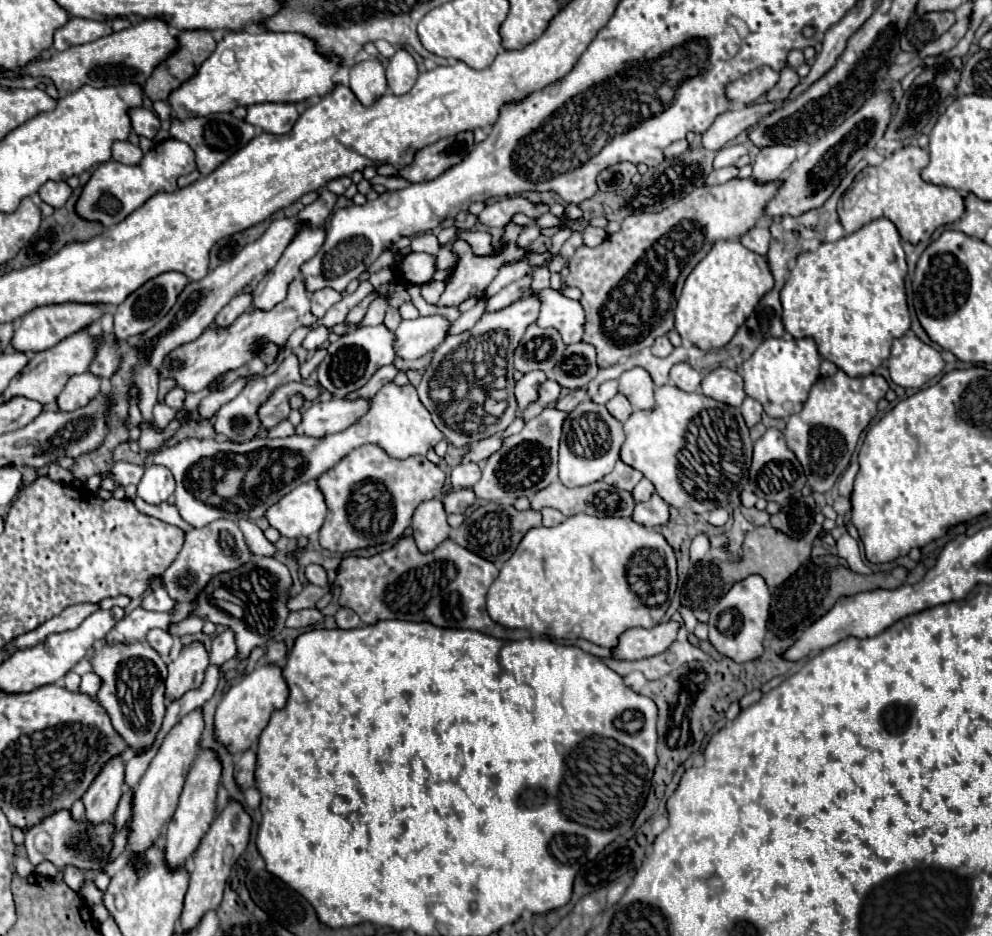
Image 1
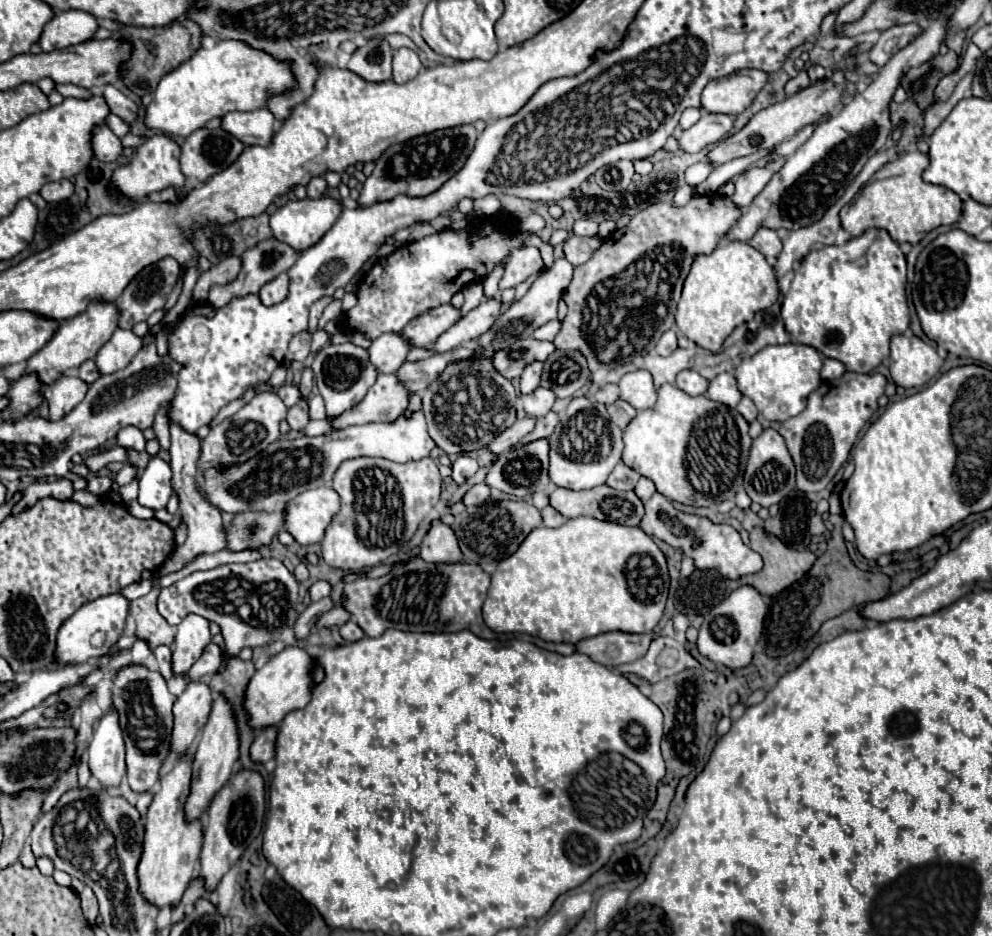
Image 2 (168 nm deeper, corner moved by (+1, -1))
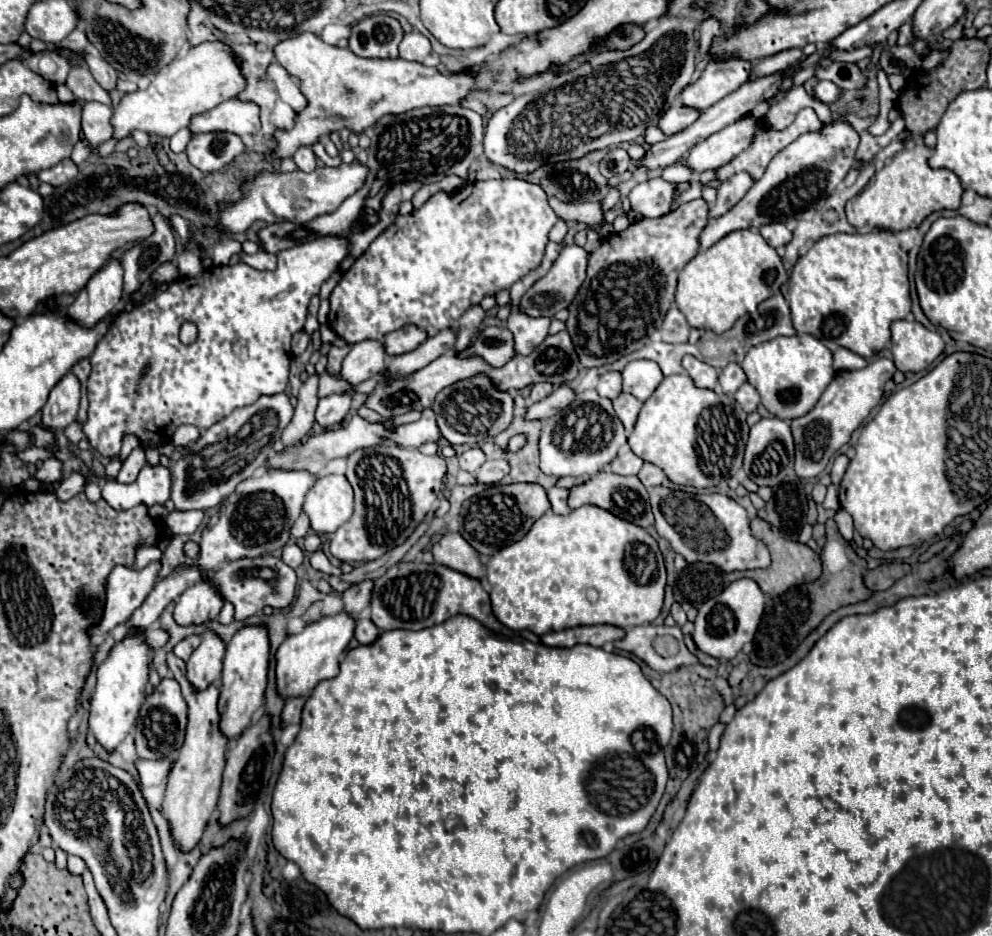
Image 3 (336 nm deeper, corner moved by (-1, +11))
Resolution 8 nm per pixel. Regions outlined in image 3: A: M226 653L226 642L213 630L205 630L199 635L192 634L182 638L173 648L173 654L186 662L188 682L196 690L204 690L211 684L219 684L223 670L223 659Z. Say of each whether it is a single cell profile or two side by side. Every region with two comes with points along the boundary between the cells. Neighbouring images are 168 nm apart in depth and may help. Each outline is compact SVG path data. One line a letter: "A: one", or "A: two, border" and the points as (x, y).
A: two, border (199, 634), (199, 642), (190, 653), (186, 663)

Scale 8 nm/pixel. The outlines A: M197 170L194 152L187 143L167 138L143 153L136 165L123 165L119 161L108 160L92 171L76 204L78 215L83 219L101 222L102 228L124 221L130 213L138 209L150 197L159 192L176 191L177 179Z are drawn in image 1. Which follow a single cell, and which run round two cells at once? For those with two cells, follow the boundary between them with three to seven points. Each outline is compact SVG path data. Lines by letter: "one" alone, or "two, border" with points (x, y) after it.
A: one

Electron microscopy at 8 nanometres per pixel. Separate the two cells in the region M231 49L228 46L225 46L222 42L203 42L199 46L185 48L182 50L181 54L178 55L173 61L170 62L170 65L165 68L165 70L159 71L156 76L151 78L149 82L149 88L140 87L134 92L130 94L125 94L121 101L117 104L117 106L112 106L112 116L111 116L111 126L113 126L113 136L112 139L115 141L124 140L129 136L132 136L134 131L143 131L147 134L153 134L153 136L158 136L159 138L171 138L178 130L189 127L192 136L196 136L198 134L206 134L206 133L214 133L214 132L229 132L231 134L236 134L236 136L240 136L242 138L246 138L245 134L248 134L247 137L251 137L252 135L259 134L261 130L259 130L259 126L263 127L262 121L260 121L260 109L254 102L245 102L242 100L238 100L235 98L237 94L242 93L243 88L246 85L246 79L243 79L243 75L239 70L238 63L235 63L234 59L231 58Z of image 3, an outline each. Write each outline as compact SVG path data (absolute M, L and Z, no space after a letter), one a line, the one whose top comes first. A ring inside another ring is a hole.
M203 42L199 46L185 48L165 70L151 78L149 88L140 87L125 94L117 106L112 106L112 139L124 140L134 131L143 131L159 138L171 138L178 130L189 125L191 118L215 108L242 93L246 79L238 63L231 58L231 49L222 42Z
M230 98L221 102L215 108L206 110L191 118L189 130L192 136L198 134L229 132L242 138L259 134L259 126L263 127L260 121L260 109L254 102L245 102L238 98Z

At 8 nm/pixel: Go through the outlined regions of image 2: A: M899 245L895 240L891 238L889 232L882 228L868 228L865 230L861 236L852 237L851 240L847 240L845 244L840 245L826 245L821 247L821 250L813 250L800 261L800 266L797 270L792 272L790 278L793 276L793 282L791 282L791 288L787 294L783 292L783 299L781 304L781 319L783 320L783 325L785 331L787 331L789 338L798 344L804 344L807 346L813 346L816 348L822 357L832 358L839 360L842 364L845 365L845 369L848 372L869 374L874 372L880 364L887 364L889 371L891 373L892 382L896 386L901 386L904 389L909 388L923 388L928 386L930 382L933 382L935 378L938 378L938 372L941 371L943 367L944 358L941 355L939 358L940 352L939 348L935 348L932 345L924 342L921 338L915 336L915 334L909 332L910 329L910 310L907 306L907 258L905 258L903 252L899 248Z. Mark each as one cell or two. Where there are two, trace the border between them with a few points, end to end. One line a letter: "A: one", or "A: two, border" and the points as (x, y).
A: two, border (908, 332), (898, 333), (889, 340), (889, 354), (886, 362)

